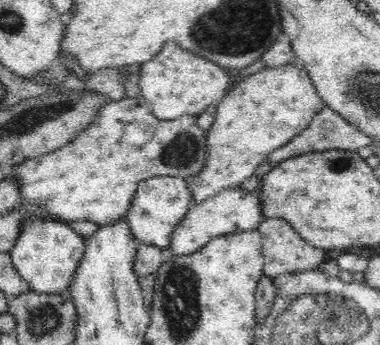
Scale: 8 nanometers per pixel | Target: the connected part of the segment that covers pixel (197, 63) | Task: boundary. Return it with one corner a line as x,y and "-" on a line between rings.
166,42
164,48
148,62
140,65
140,94
152,105
152,113
160,120
174,120
184,115
199,115
208,108
217,108
230,89
232,77
228,70
207,58
202,58
193,52
184,50
176,42

